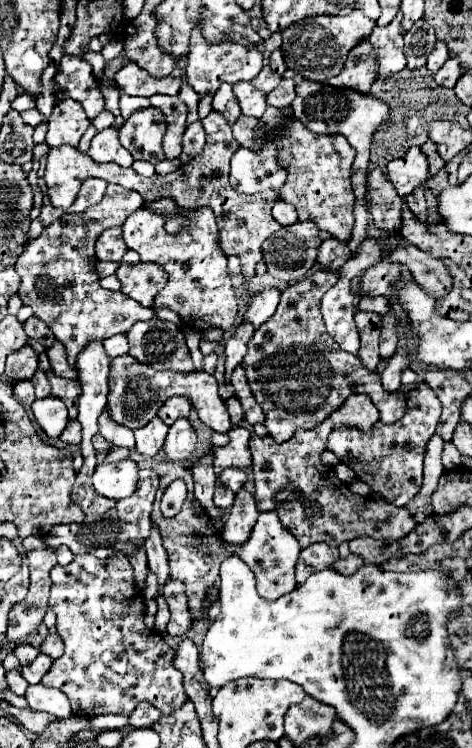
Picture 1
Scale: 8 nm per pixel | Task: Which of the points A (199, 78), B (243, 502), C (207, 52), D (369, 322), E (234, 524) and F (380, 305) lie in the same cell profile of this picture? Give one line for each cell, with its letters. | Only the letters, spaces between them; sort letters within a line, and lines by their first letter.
A C
B E
D
F

